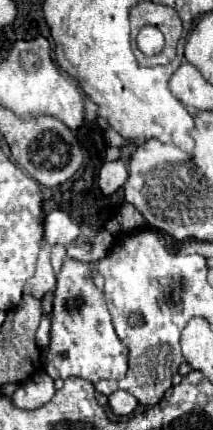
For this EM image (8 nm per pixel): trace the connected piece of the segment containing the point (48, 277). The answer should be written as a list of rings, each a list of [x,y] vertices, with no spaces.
[[[43,241],[41,251],[39,251],[39,259],[37,259],[37,271],[25,283],[23,295],[43,299],[43,295],[55,287],[55,273],[53,273],[51,263],[49,263],[49,253],[51,253],[51,245],[47,241]]]

